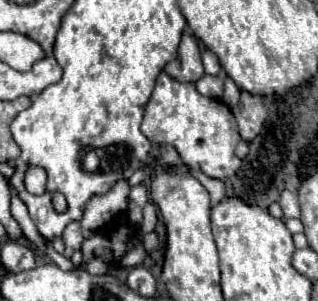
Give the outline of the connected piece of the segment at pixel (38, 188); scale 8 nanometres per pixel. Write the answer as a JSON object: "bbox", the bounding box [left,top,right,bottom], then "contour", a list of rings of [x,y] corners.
{"bbox":[25,168,45,194],"contour":[[[41,168],[27,170],[25,188],[27,188],[31,194],[43,194],[43,192],[45,192],[45,170],[41,170]]]}

